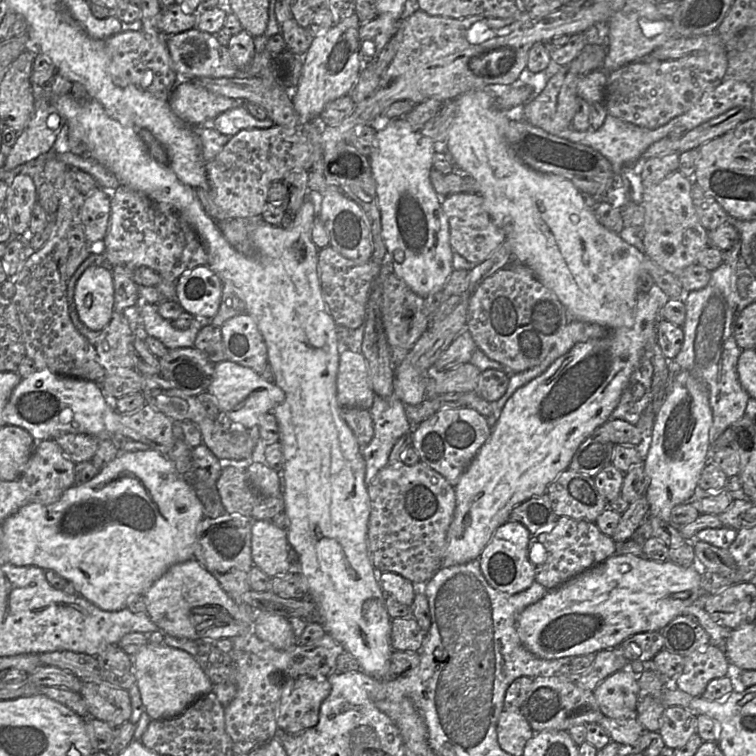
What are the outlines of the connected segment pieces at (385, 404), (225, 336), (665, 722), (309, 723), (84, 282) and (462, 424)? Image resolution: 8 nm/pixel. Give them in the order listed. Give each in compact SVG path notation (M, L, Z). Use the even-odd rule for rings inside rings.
M374 394L369 411L374 433L369 444L362 448L366 465L364 481L367 486L388 465L390 452L398 439L412 430L405 414L405 404L395 394L386 398Z
M245 312L230 318L220 328L226 360L261 374L268 364L267 346L255 320Z
M681 706L667 707L658 732L666 747L679 749L697 733L698 716Z
M306 675L300 676L294 682L288 694L284 694L277 715L279 733L299 734L314 727L319 721L320 708L331 691L328 679L318 680Z
M104 263L89 266L75 285L74 302L80 320L90 330L103 330L114 314L111 268Z
M469 407L444 408L414 427L412 443L421 462L455 487L479 449L491 434L486 417Z

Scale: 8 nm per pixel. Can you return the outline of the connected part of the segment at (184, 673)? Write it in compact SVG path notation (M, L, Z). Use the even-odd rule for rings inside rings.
M147 643L132 657L133 673L145 712L151 720L175 718L197 698L212 692L212 683L204 673L204 665L185 651L164 643Z

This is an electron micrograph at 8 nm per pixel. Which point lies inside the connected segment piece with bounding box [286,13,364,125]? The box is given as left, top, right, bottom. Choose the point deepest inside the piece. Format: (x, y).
(331, 66)

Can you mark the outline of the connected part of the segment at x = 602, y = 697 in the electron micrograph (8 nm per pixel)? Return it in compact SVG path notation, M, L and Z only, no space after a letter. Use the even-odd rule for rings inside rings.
M621 669L604 679L593 690L601 712L609 718L636 717L639 701L637 675L629 669Z

